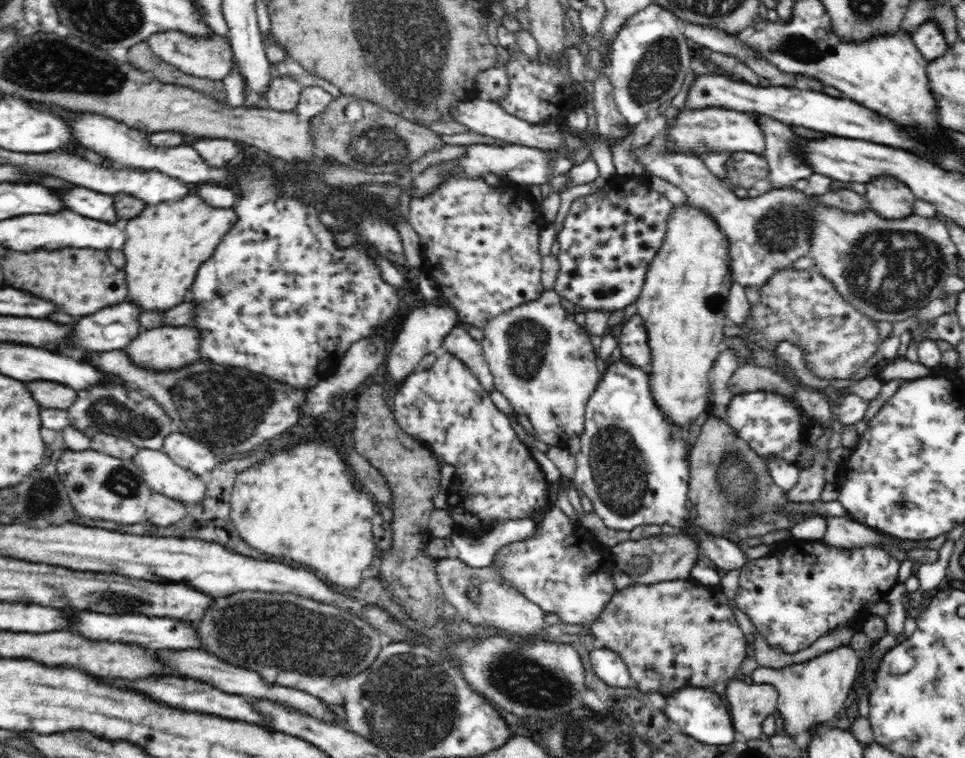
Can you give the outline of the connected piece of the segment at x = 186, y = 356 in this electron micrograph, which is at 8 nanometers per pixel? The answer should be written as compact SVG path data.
M164 325L158 328L142 330L124 352L128 353L134 364L154 369L154 371L173 371L199 362L201 358L200 331L194 327L175 327Z

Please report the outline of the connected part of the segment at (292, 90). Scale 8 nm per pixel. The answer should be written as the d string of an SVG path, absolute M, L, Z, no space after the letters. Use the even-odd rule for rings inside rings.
M289 76L274 77L265 94L267 108L278 112L292 112L298 104L303 87Z

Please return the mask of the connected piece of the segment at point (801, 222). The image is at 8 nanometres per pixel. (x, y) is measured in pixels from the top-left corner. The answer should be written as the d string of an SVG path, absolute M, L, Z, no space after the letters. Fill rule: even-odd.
M662 132L654 135L649 144L634 151L633 156L647 172L664 178L678 186L687 196L687 202L710 215L730 243L732 278L743 288L764 286L772 274L791 266L801 256L810 252L809 216L807 212L814 203L822 201L848 213L870 210L864 197L852 189L831 189L823 195L800 191L794 186L772 189L758 197L739 198L716 175L710 172L702 158L696 155L677 154L667 150Z

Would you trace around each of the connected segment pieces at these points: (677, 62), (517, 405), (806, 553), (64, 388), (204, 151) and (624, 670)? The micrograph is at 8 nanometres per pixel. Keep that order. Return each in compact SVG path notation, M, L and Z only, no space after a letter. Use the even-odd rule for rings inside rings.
M653 3L623 24L616 38L611 41L611 52L613 73L609 77L609 81L613 86L612 93L614 101L616 101L616 109L628 123L635 126L640 124L650 113L658 113L668 106L674 96L680 92L680 88L688 76L690 60L695 53L695 48L684 36L682 23L678 22L678 18L670 10Z
M552 290L542 291L538 300L522 303L489 320L482 329L480 343L493 377L494 390L502 392L508 399L516 416L528 417L542 442L564 447L569 438L584 432L586 404L592 392L596 391L600 370L588 333L574 321L574 316L570 316L560 302L562 297L553 295Z
M790 537L780 541L770 556L749 561L740 570L738 590L733 601L771 648L780 648L786 654L796 654L812 646L820 636L834 631L837 626L853 623L862 628L862 623L870 615L865 606L886 599L890 590L899 583L898 570L900 561L880 547L834 548L822 539L801 540Z
M56 381L30 382L30 394L44 408L66 410L74 404L77 392L72 387Z
M209 136L195 141L193 148L198 150L200 156L210 164L210 166L223 167L233 164L241 158L241 149L236 146L236 141L230 139L213 139Z
M608 649L592 650L592 666L596 674L610 686L618 686L618 688L626 688L632 686L631 674L626 666L624 659L614 651Z

